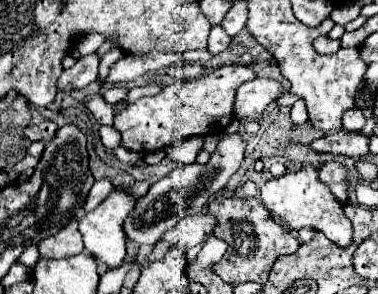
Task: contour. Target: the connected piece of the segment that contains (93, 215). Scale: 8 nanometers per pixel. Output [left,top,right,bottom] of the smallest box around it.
[80,190,136,268]

